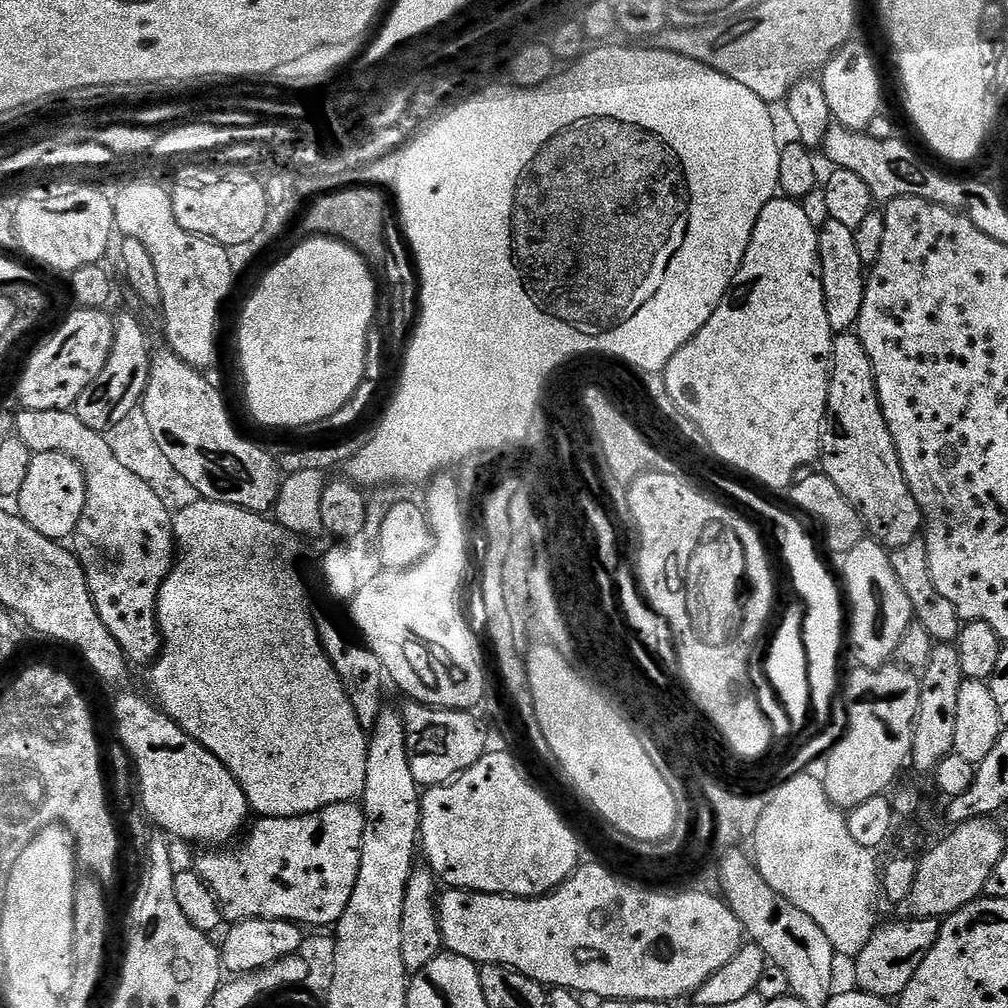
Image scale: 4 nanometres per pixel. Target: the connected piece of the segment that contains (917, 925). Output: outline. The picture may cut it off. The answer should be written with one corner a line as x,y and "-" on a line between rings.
904,920
900,924
881,923
876,932
862,946
862,950
854,957
856,964
855,987
862,992
875,996
898,998
910,986
910,978
918,974
918,966
930,954
934,942
940,933
941,921
934,920

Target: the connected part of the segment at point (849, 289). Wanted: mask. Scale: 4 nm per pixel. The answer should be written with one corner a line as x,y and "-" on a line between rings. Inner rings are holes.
829,219
820,229
820,269
826,302
826,318
830,318
833,333
851,332
862,314
866,265
858,255
858,245
854,243
856,233
850,226

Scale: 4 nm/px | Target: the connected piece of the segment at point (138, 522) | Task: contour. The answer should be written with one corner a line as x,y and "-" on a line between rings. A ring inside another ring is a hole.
24,408
17,411
15,415
15,436
24,440
34,454
61,452
74,458
74,462
78,462
78,466
83,470
88,487
86,506
82,510
82,518
76,527
76,534
71,537
71,547
84,568
94,606
97,607
98,614
101,615
102,622
106,624
110,634
117,639
124,655
133,665
151,665
160,655
162,647
160,623
156,620
158,594
162,582
172,571
174,557
178,552
176,535
172,532
173,513
168,512
166,506
162,504
156,489
142,478
138,478
137,474
130,473
118,462
110,446
107,445
105,433
90,430
90,426
85,426
82,418
78,418
75,411

